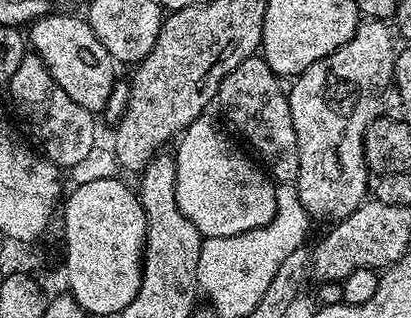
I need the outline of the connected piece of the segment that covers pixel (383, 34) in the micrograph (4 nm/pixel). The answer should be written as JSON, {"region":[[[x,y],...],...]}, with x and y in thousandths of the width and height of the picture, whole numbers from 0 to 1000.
{"region":[[[881,63],[864,110],[854,110],[835,148],[776,186],[776,198],[757,198],[747,223],[725,230],[710,258],[713,280],[708,267],[701,283],[708,387],[718,393],[718,437],[727,450],[727,550],[718,579],[725,619],[754,686],[783,682],[798,701],[818,701],[854,676],[893,629],[903,594],[903,535],[888,506],[888,415],[915,368],[929,365],[937,292],[956,267],[956,116],[961,129],[959,94],[939,69]]]}

